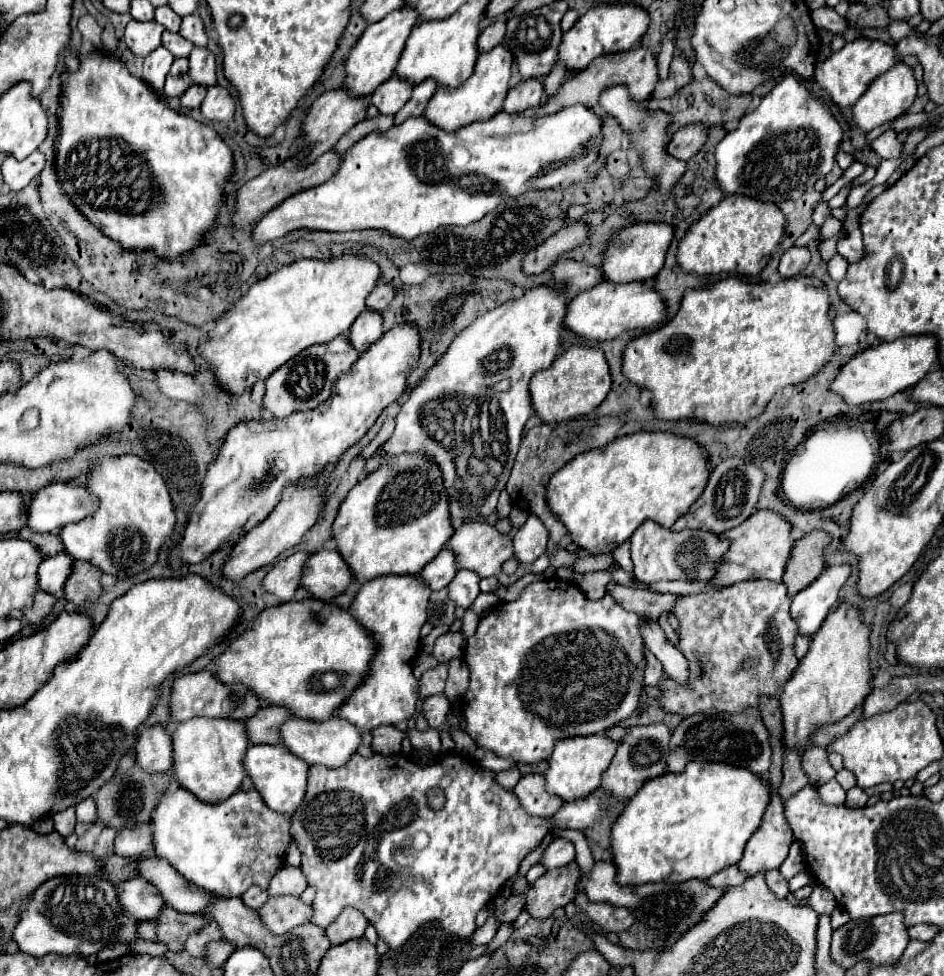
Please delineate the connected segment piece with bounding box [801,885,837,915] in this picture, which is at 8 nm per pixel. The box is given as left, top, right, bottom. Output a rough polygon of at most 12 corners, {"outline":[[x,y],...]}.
{"outline":[[821,885],[801,905],[817,915],[837,907],[833,895]]}

